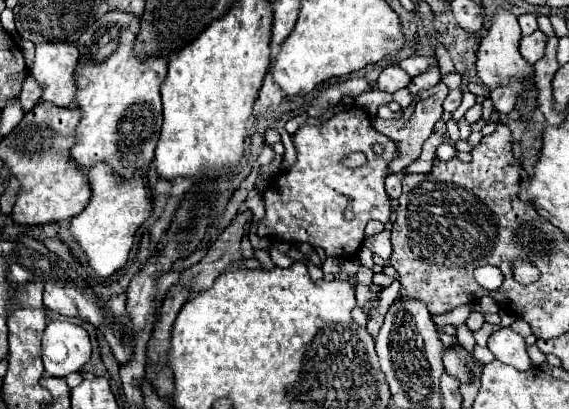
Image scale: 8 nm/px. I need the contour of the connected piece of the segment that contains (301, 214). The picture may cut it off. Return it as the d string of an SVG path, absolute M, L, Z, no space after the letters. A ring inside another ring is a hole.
M353 106L333 114L319 126L305 124L293 134L297 162L281 172L265 190L265 218L257 226L257 236L277 242L307 242L319 246L331 258L353 258L363 244L363 230L369 220L389 220L391 200L385 194L385 168L395 156L395 144L371 126L365 110ZM373 146L383 146L383 156L373 152ZM353 152L363 152L367 164L361 168L343 166L343 158ZM345 210L353 210L353 220L345 220Z

